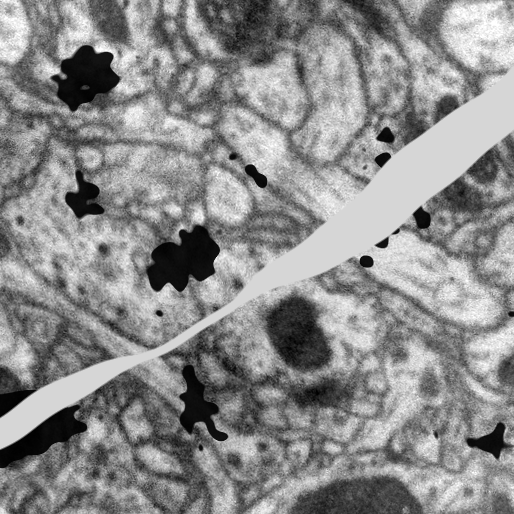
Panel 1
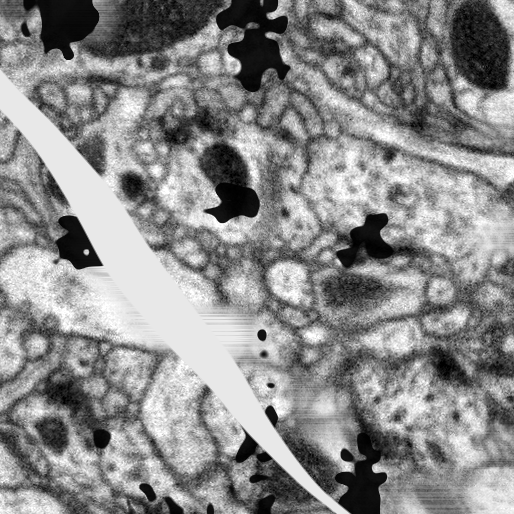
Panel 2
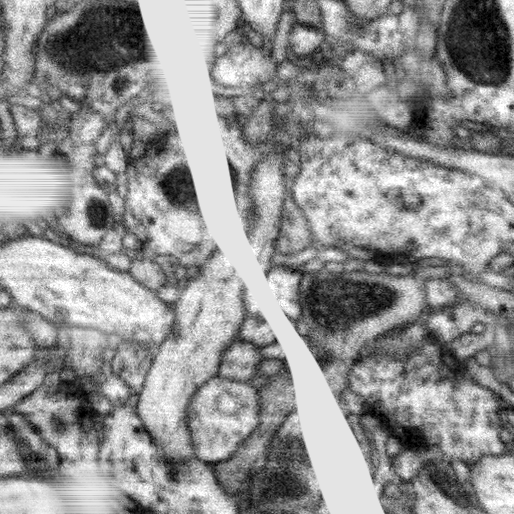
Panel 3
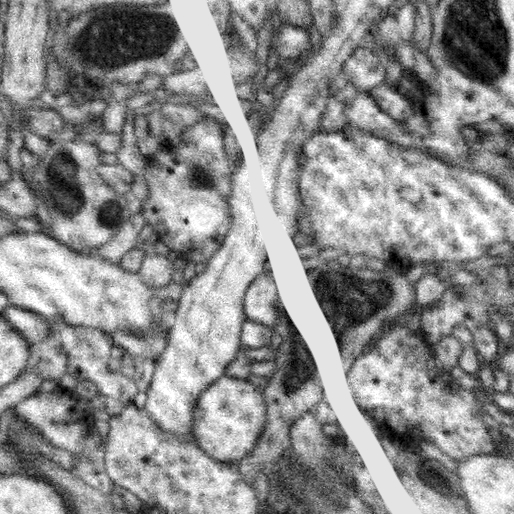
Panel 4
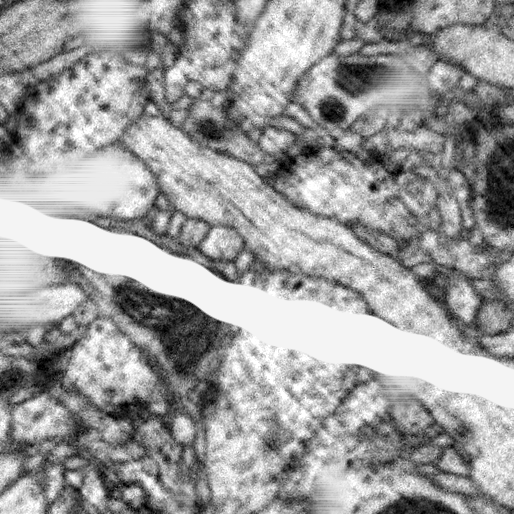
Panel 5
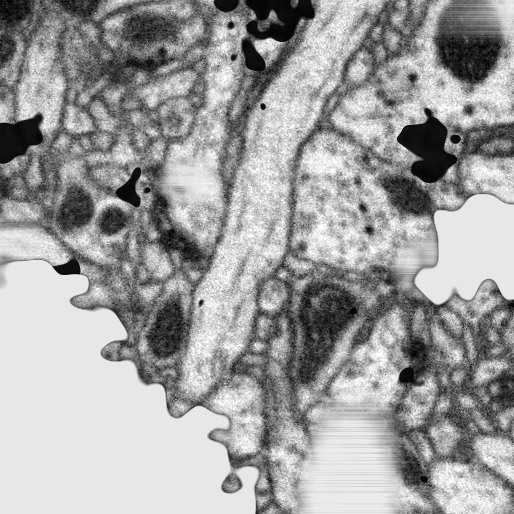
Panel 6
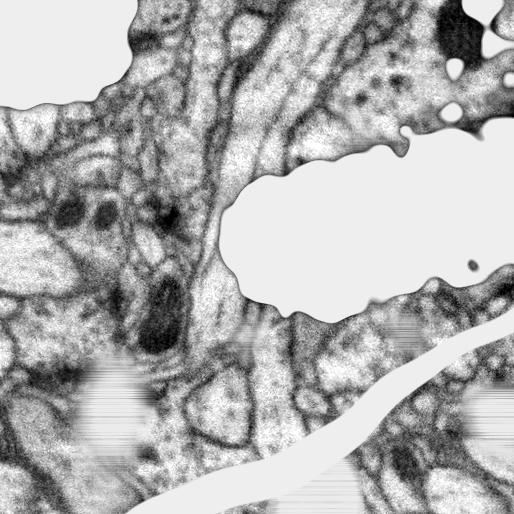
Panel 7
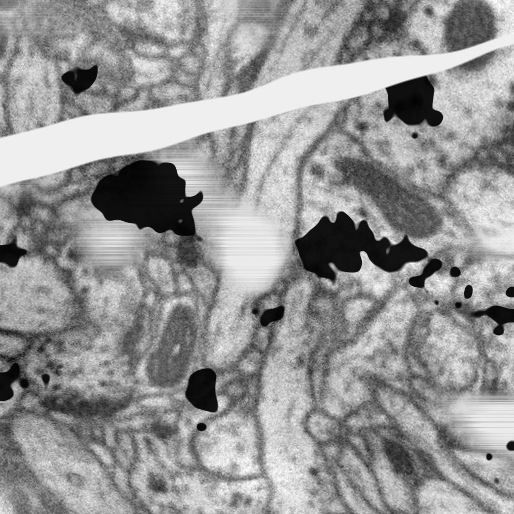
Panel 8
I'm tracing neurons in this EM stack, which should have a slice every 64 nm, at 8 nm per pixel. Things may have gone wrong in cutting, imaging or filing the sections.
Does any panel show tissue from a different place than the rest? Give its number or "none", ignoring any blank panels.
none

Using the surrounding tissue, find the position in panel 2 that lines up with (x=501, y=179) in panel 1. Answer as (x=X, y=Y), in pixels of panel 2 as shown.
(x=30, y=417)

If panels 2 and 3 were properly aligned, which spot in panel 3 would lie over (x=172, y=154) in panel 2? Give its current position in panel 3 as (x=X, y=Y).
(x=130, y=181)

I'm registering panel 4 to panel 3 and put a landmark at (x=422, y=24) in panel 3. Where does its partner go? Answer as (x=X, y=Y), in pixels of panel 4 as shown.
(x=419, y=25)

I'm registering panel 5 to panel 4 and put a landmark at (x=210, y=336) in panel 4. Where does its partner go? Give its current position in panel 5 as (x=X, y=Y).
(x=202, y=187)

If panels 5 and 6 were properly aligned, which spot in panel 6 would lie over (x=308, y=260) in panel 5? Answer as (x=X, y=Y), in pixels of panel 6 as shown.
(x=275, y=209)

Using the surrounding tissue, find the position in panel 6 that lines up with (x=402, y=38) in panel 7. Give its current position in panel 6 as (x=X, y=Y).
(x=408, y=49)

